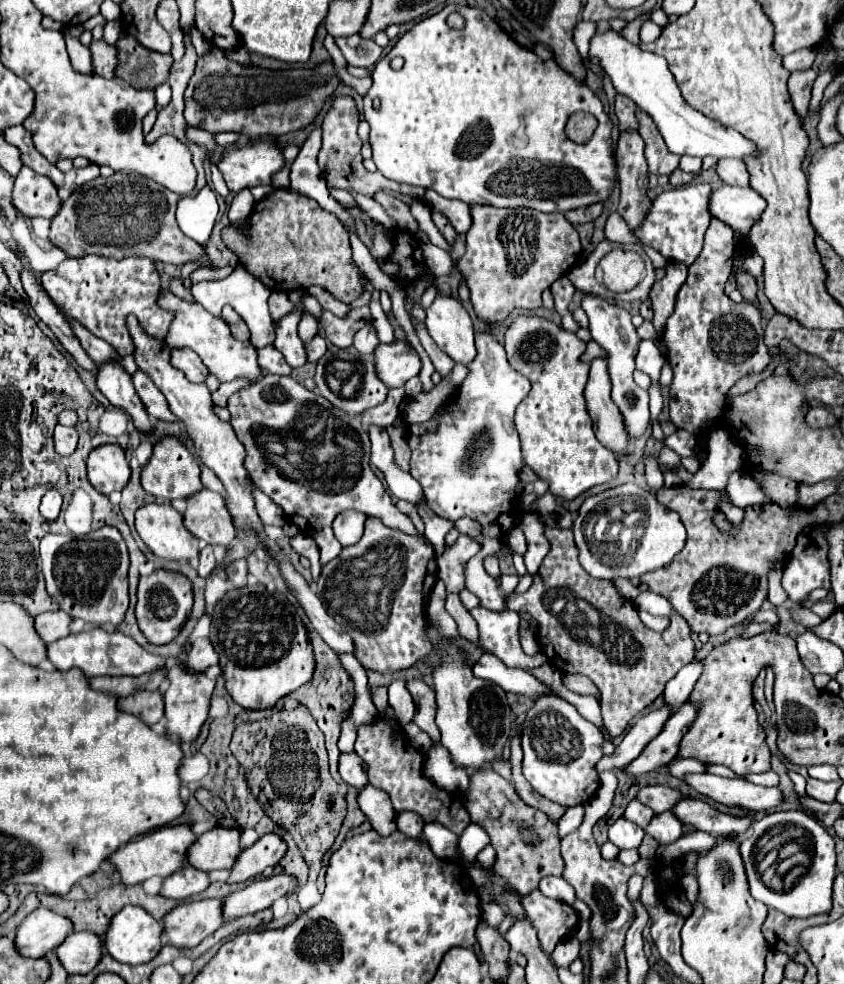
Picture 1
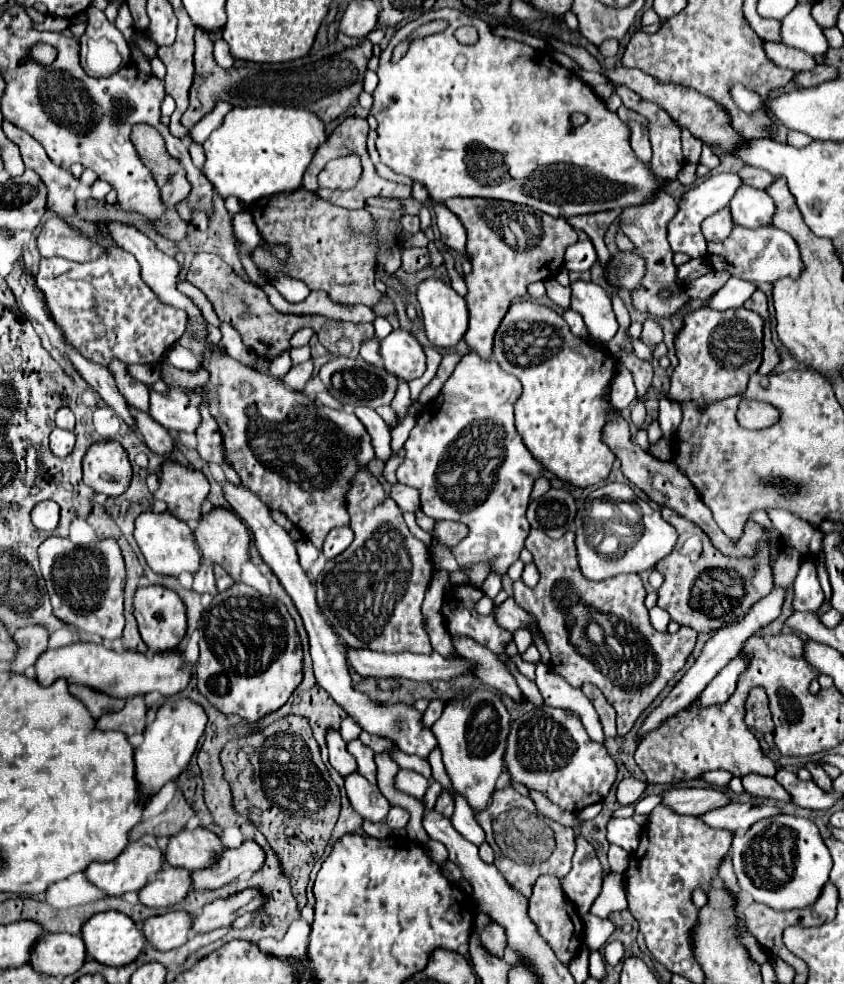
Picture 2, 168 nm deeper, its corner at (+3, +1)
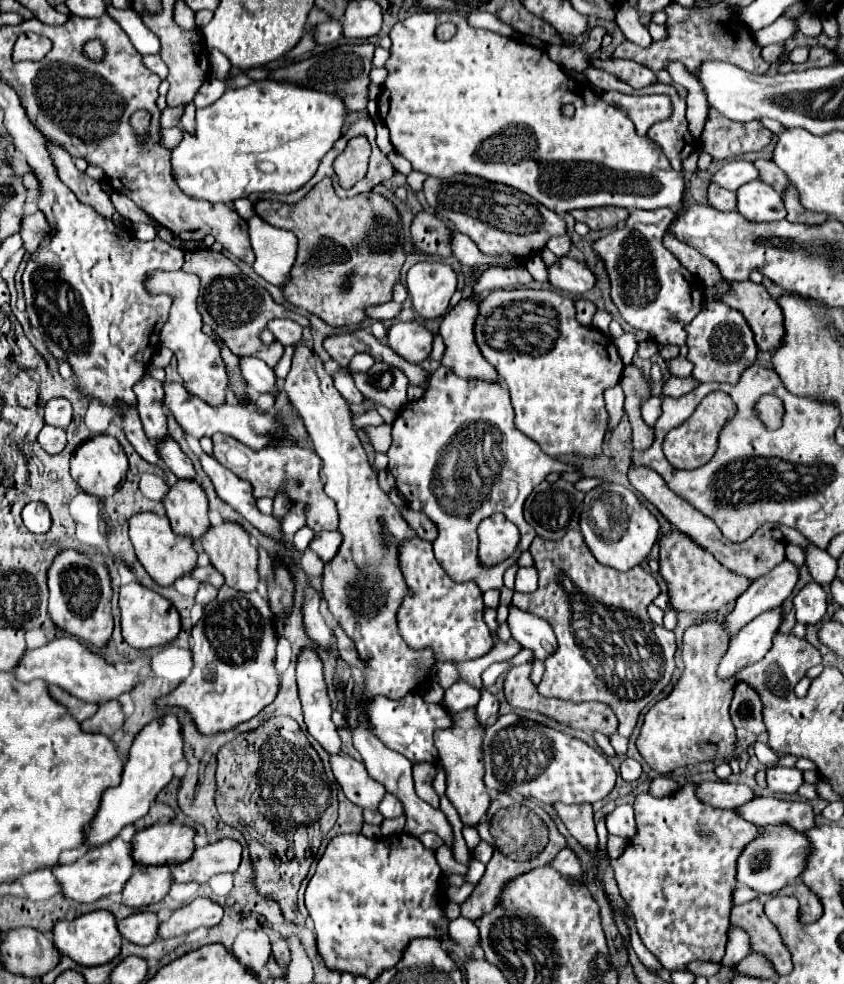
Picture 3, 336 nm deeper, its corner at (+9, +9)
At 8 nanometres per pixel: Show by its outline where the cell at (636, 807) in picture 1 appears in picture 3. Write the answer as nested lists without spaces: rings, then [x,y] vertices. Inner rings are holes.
[[[659,776],[659,778],[655,778],[651,782],[651,790],[649,792],[655,794],[655,796],[667,796],[667,794],[673,794],[677,788],[679,788],[679,784],[673,778]]]

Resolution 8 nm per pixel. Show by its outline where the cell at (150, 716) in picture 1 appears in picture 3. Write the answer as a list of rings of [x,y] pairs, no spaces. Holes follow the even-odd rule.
[[[109,700],[99,704],[99,710],[93,718],[85,720],[81,724],[83,732],[91,732],[91,734],[105,734],[105,736],[113,736],[115,730],[119,730],[125,722],[125,716],[121,712],[121,704],[117,700]]]

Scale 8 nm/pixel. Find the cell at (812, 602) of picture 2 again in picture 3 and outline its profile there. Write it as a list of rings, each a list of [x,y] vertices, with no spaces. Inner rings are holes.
[[[807,584],[795,596],[797,622],[801,624],[819,624],[827,612],[827,594],[819,584]]]

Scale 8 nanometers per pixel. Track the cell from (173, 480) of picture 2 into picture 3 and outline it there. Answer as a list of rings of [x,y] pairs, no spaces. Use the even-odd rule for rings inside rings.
[[[179,480],[165,496],[167,518],[177,536],[189,536],[193,542],[211,528],[207,518],[207,496],[195,480]]]

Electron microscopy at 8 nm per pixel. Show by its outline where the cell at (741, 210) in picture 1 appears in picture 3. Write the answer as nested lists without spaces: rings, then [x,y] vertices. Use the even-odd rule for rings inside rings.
[[[761,180],[743,184],[737,190],[737,210],[751,222],[773,222],[787,216],[783,196]]]

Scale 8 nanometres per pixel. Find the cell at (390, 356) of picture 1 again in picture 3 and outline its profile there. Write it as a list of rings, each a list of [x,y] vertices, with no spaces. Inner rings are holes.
[[[397,322],[387,332],[387,344],[405,360],[419,364],[431,354],[433,334],[417,322]]]

